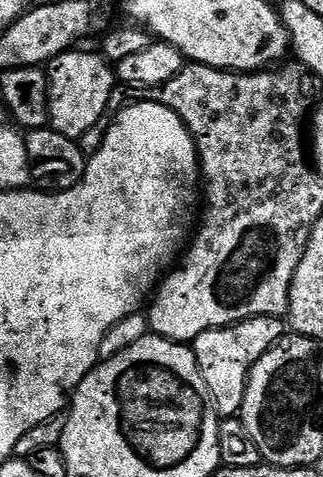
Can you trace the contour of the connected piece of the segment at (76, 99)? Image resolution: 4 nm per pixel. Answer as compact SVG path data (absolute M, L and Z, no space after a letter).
M100 52L60 53L54 61L48 62L49 74L49 125L67 135L79 139L91 127L102 124L104 113L110 112L109 101L115 88L115 69Z

